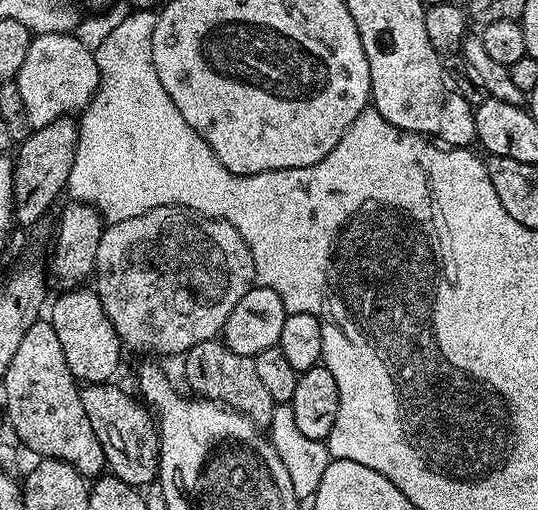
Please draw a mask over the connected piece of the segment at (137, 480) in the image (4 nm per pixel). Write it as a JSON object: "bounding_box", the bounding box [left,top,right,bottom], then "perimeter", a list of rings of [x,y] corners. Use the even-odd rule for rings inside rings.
{"bounding_box":[80,383,158,487],"perimeter":[[[115,383],[81,386],[80,392],[88,423],[100,439],[109,472],[135,487],[153,486],[158,476],[158,427],[151,410],[141,400],[129,397]]]}

